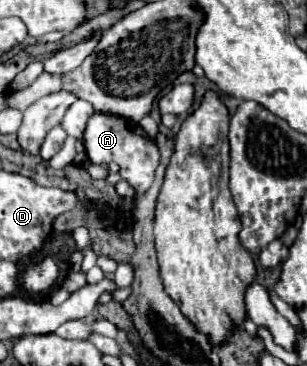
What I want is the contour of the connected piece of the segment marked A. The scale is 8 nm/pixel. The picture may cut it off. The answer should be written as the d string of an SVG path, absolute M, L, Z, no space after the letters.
M94 113L84 131L84 147L88 159L96 165L108 165L110 161L116 161L120 165L120 177L128 181L136 193L144 193L152 185L154 171L160 161L160 153L154 141L138 127L138 123L130 121L128 127L128 121L122 117Z

